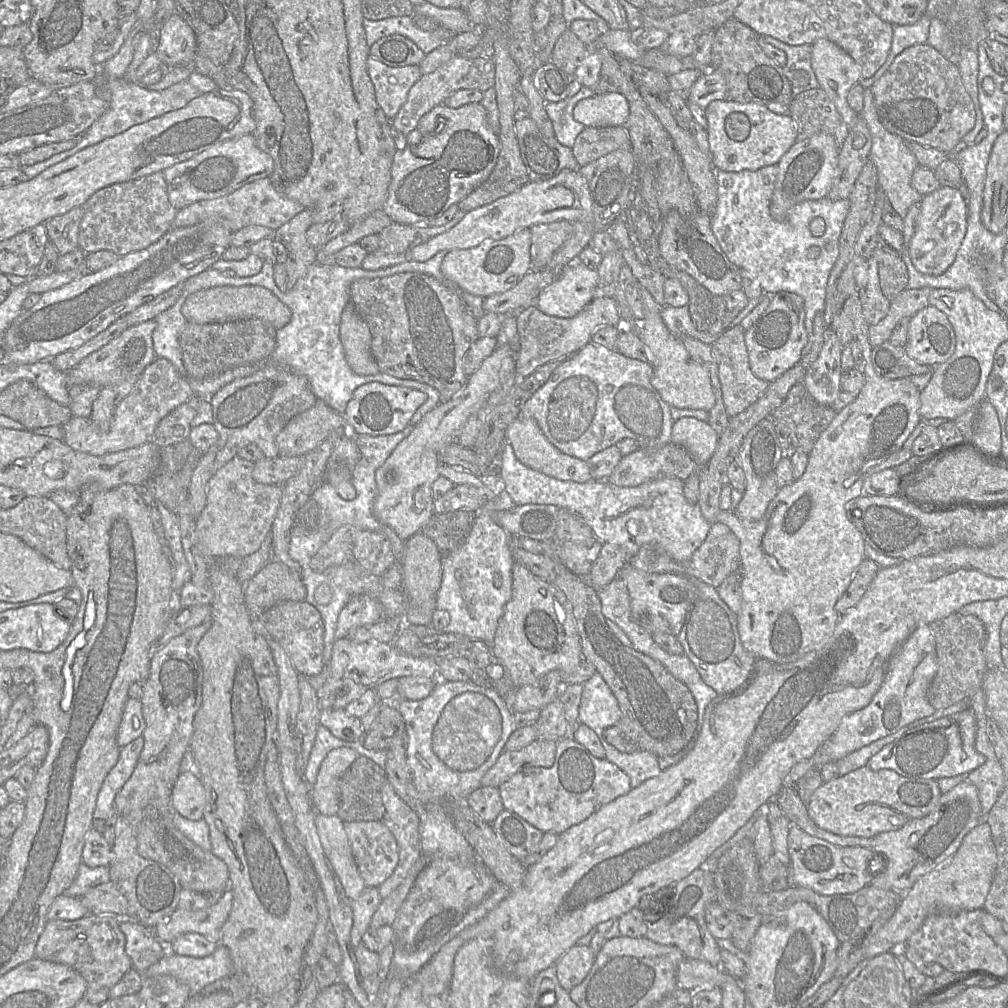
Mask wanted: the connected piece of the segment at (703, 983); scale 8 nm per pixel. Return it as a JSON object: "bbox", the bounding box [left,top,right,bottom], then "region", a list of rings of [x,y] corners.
{"bbox":[677,958,730,991],"region":[[[685,958],[677,969],[677,987],[689,991],[721,989],[728,975],[730,974],[721,967],[702,960]]]}

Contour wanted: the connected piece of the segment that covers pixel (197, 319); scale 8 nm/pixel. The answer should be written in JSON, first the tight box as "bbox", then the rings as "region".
{"bbox":[181,286,292,330],"region":[[[217,286],[197,291],[186,298],[181,313],[189,323],[209,324],[261,319],[277,330],[286,326],[292,317],[291,310],[285,304],[260,286]]]}

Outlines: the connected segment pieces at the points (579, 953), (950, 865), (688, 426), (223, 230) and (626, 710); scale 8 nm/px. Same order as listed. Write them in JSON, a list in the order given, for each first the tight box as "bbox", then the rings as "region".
[{"bbox":[555,945,595,991],"region":[[[589,945],[571,947],[555,964],[561,987],[570,991],[579,985],[590,972],[595,956]]]},{"bbox":[865,821,997,959],"region":[[[981,821],[963,839],[956,853],[921,876],[902,896],[894,915],[870,939],[865,959],[906,945],[908,938],[918,930],[925,919],[934,913],[957,913],[962,910],[984,908],[997,867],[997,852],[987,821]]]},{"bbox":[671,417,719,467],"region":[[[682,417],[673,423],[671,442],[685,448],[698,467],[707,466],[714,455],[719,435],[706,422]]]},{"bbox":[3,220,234,364],"region":[[[219,220],[171,228],[149,247],[120,256],[111,266],[42,293],[40,300],[30,309],[23,310],[7,328],[3,363],[34,364],[80,347],[141,303],[209,269],[222,258],[234,233]]]},{"bbox":[542,541,698,757],"region":[[[556,541],[542,543],[544,543],[543,555],[554,564],[555,579],[552,584],[564,594],[572,606],[583,661],[587,661],[595,667],[596,672],[601,675],[611,689],[620,708],[619,721],[603,732],[605,740],[620,752],[648,751],[656,757],[673,755],[684,749],[693,736],[698,717],[697,705],[688,687],[675,678],[659,661],[636,651],[633,647],[622,645],[605,623],[597,591],[561,563],[556,555]]]}]

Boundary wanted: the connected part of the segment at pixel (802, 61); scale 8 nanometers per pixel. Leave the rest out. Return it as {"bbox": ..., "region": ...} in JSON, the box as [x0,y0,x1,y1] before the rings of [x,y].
{"bbox":[763,35,819,97],"region":[[[763,35],[763,37],[768,44],[786,54],[787,62],[782,67],[782,71],[791,82],[794,97],[801,92],[819,87],[811,64],[811,44],[794,46],[769,35]]]}

